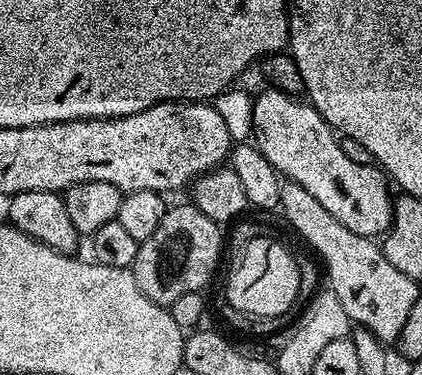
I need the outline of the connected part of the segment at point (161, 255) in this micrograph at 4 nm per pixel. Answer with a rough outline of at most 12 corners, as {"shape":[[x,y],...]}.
{"shape":[[172,204],[130,271],[169,307],[206,290],[221,227]]}

